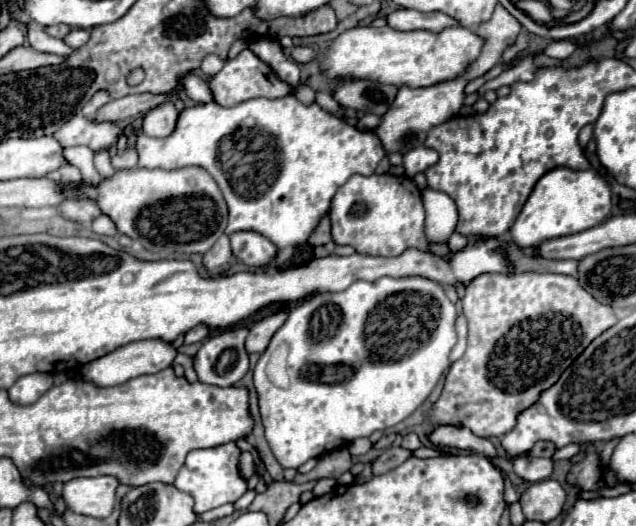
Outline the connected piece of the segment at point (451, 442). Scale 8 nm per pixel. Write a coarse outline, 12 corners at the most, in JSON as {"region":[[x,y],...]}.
{"region":[[437,423],[427,439],[435,447],[495,455],[489,439],[467,425]]}

